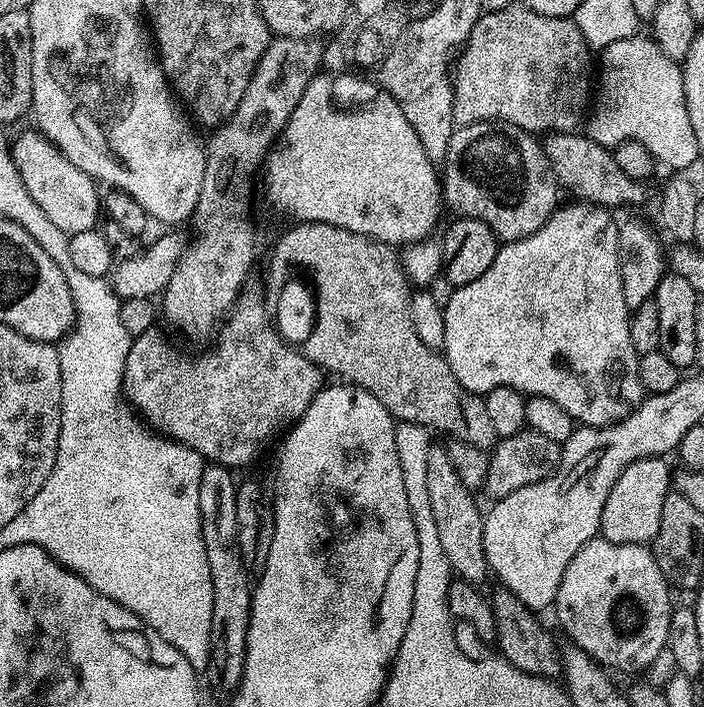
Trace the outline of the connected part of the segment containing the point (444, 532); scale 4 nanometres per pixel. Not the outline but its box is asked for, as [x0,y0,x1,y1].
[426,446,490,582]

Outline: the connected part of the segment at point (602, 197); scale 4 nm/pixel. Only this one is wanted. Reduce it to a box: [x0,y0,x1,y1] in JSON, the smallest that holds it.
[542,131,649,210]

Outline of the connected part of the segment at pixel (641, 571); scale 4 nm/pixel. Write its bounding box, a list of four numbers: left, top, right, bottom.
[554,538,674,672]

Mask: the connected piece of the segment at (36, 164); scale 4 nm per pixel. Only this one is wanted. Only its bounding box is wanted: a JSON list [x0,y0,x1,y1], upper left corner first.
[11,130,102,237]

